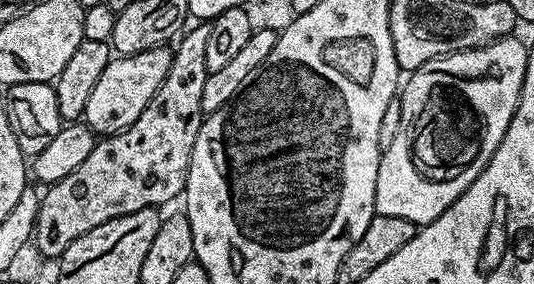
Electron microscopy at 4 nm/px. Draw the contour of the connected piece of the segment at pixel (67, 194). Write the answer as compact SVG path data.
M202 21L194 26L198 27L177 40L168 77L164 77L144 113L127 131L99 138L80 169L45 188L32 240L41 254L57 259L76 237L84 237L96 225L136 213L136 209L161 208L162 203L170 203L185 192L192 149L204 118L202 98L208 74L204 61L208 58L210 23Z

